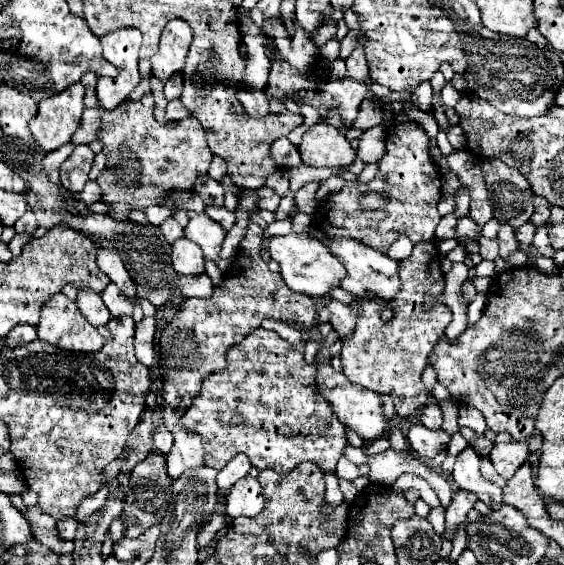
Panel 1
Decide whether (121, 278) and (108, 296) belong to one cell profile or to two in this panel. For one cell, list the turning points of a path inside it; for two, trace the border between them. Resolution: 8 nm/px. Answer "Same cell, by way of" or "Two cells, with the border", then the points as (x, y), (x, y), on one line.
Two cells, with the border (110, 282), (117, 285), (121, 293), (133, 301), (134, 309), (132, 316)

